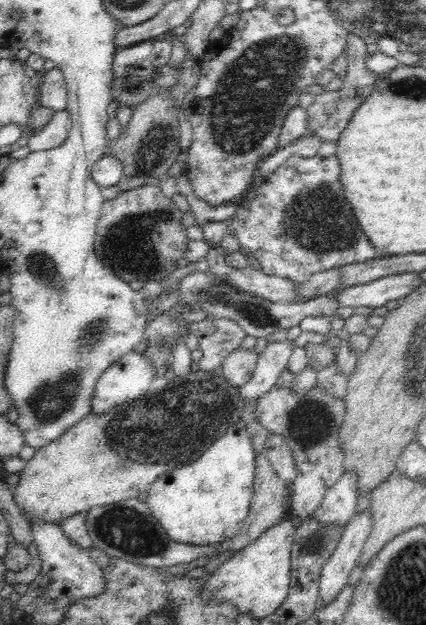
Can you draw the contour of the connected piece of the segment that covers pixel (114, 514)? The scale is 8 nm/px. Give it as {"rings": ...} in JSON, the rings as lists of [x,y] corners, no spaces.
{"rings":[[[140,497],[92,507],[86,513],[86,522],[95,547],[105,551],[111,558],[126,559],[131,563],[149,567],[166,568],[179,563],[189,563],[199,557],[211,557],[222,544],[222,541],[211,545],[191,545],[173,541],[144,498]]]}

